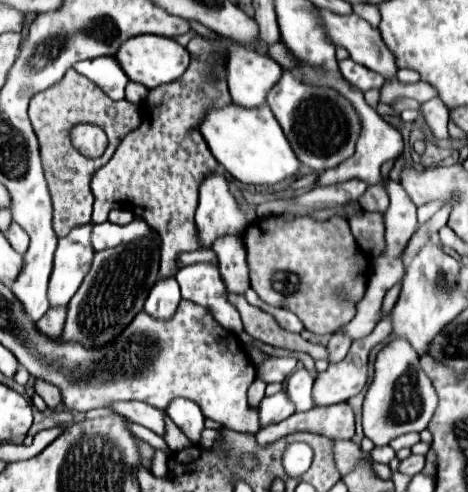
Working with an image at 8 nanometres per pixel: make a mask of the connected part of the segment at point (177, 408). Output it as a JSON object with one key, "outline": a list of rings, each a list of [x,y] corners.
{"outline":[[[178,397],[178,399],[174,399],[174,401],[168,405],[166,413],[168,413],[168,415],[172,417],[172,421],[180,427],[180,431],[182,431],[192,443],[198,445],[200,433],[202,433],[202,429],[204,429],[204,415],[202,415],[200,407],[198,407],[194,401],[190,401],[190,399]]]}

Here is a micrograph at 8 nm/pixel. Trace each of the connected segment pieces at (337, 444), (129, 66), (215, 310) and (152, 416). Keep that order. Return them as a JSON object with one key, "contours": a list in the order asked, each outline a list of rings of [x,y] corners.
{"contours":[[[[334,441],[334,461],[336,461],[336,467],[342,475],[346,475],[354,465],[356,465],[356,459],[366,459],[368,463],[372,463],[370,455],[364,453],[356,443],[352,441]]],[[[138,35],[132,41],[128,39],[128,43],[124,43],[124,47],[120,47],[120,51],[116,53],[116,61],[120,63],[120,67],[132,81],[146,85],[148,89],[154,89],[158,85],[174,83],[176,79],[180,79],[190,65],[190,55],[178,41],[174,41],[170,37]]],[[[194,263],[178,271],[176,281],[182,291],[182,299],[206,307],[212,317],[228,331],[242,331],[242,320],[236,307],[228,301],[228,287],[220,275],[220,265]]],[[[118,401],[118,403],[112,403],[110,409],[118,415],[124,415],[126,419],[130,419],[134,423],[140,423],[140,425],[152,429],[158,435],[164,435],[164,411],[160,411],[156,407],[150,407],[148,403]]]]}

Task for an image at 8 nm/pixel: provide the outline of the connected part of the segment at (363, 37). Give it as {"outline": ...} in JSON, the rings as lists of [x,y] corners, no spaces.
{"outline":[[[320,11],[320,17],[324,19],[324,25],[328,27],[328,37],[332,39],[332,43],[346,47],[356,63],[362,63],[364,67],[380,73],[384,77],[384,81],[396,79],[396,73],[398,73],[396,57],[384,43],[378,29],[370,27],[370,23],[366,23],[358,15],[332,15],[332,11]]]}

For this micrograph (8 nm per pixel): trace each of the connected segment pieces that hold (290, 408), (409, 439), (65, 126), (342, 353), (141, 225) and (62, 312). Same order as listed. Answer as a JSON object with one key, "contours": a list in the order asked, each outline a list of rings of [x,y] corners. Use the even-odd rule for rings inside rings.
{"contours":[[[[280,389],[278,393],[274,393],[270,397],[264,397],[262,403],[260,403],[260,421],[262,421],[262,427],[268,425],[268,423],[284,421],[294,411],[296,411],[296,407],[294,407],[294,403],[290,401],[290,397],[288,397],[288,393],[284,389]]],[[[406,433],[406,435],[396,437],[396,439],[390,443],[390,447],[392,447],[394,451],[400,451],[402,447],[412,447],[412,445],[416,445],[418,441],[420,441],[420,435],[418,435],[418,433]]],[[[70,69],[56,85],[52,85],[50,89],[32,97],[28,115],[30,115],[34,133],[36,133],[38,143],[40,143],[40,157],[42,157],[44,177],[48,181],[48,189],[50,189],[52,205],[54,205],[52,225],[54,225],[56,235],[60,237],[60,235],[66,235],[76,225],[90,223],[92,201],[94,201],[92,191],[90,191],[90,179],[92,179],[92,175],[98,167],[102,167],[110,161],[110,157],[114,155],[114,149],[120,143],[120,139],[128,131],[136,129],[142,123],[140,109],[138,109],[138,105],[134,105],[128,99],[112,101],[96,83],[92,83],[84,75]],[[78,123],[94,123],[94,125],[100,125],[106,131],[110,145],[108,145],[108,149],[104,151],[102,157],[88,159],[72,147],[70,129]]],[[[332,335],[332,339],[326,345],[326,349],[328,349],[328,361],[330,363],[340,363],[346,357],[350,345],[352,345],[352,341],[348,337],[344,337],[344,335]]],[[[134,219],[132,223],[128,225],[116,225],[116,223],[94,223],[92,225],[92,245],[94,249],[108,249],[108,247],[116,247],[120,243],[128,243],[132,239],[138,239],[138,237],[144,237],[144,235],[152,235],[156,237],[148,225],[142,221],[142,219]]],[[[58,307],[56,311],[48,311],[38,323],[36,323],[36,329],[48,337],[48,339],[58,339],[60,333],[62,333],[62,327],[64,327],[64,319],[66,319],[66,307]]]]}

